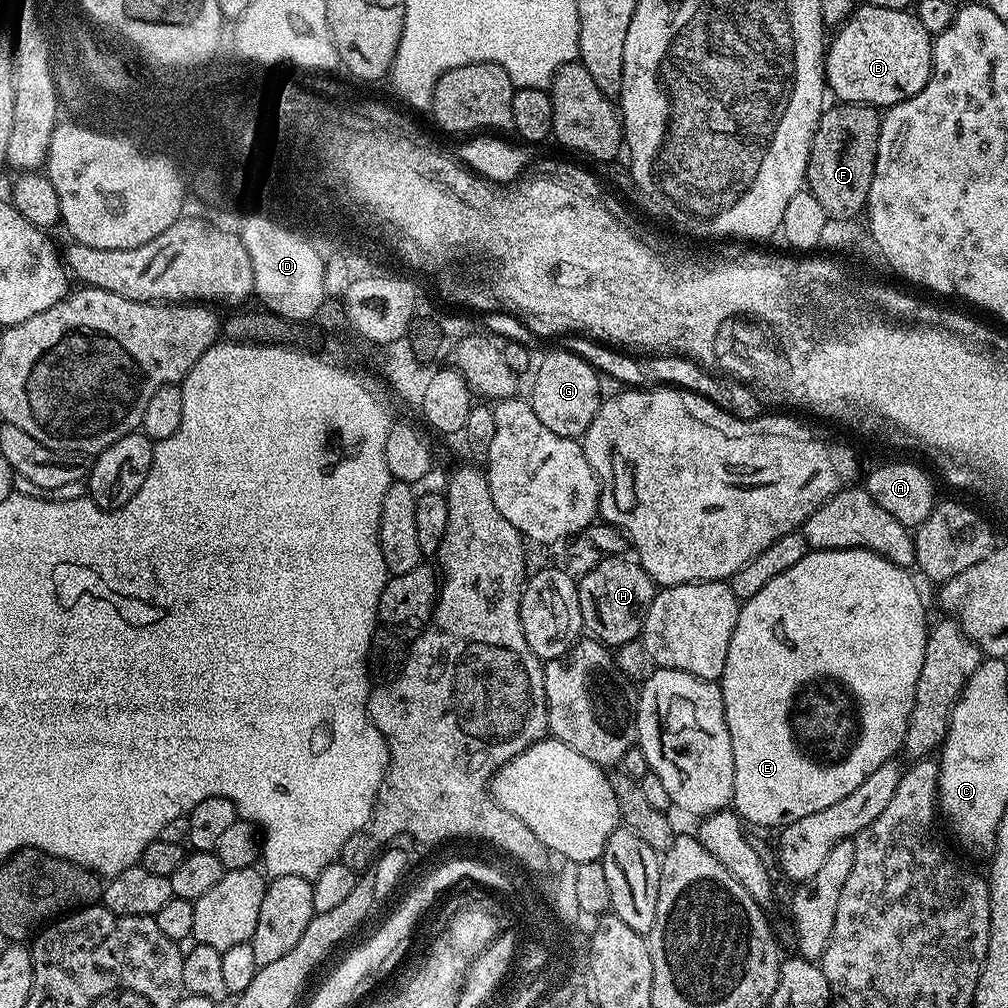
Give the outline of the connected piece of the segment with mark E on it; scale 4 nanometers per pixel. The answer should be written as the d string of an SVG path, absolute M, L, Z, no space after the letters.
M865 548L810 550L802 562L790 566L786 574L778 574L778 578L762 586L754 598L741 603L734 634L730 634L730 650L726 650L726 666L718 681L724 699L726 726L730 730L730 746L734 750L731 807L741 820L749 825L757 824L760 828L779 830L798 818L806 818L806 814L818 814L818 810L826 810L826 806L834 806L834 802L846 798L846 794L851 794L858 785L866 782L866 778L870 778L882 762L893 759L903 749L910 710L914 710L914 690L918 686L918 674L922 674L922 658L926 654L930 631L930 620L924 617L924 600L912 574L909 569L899 568L882 554Z

